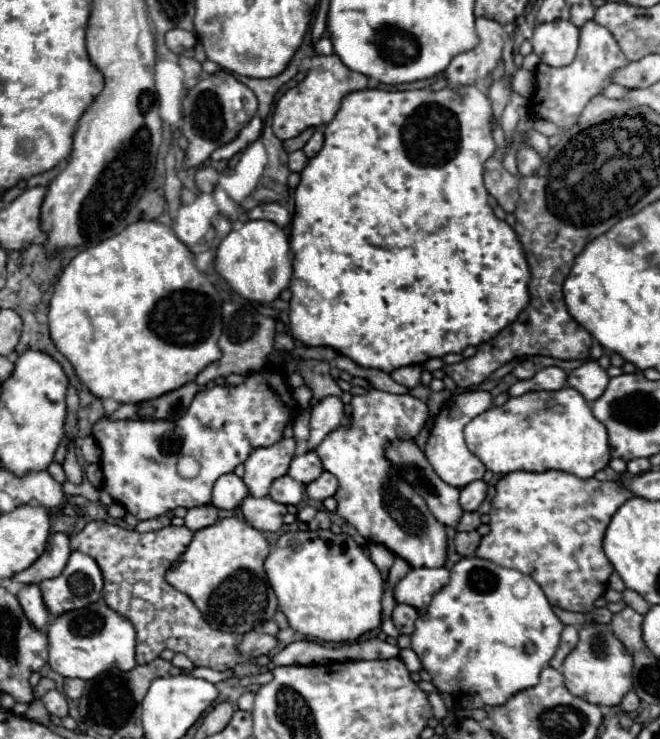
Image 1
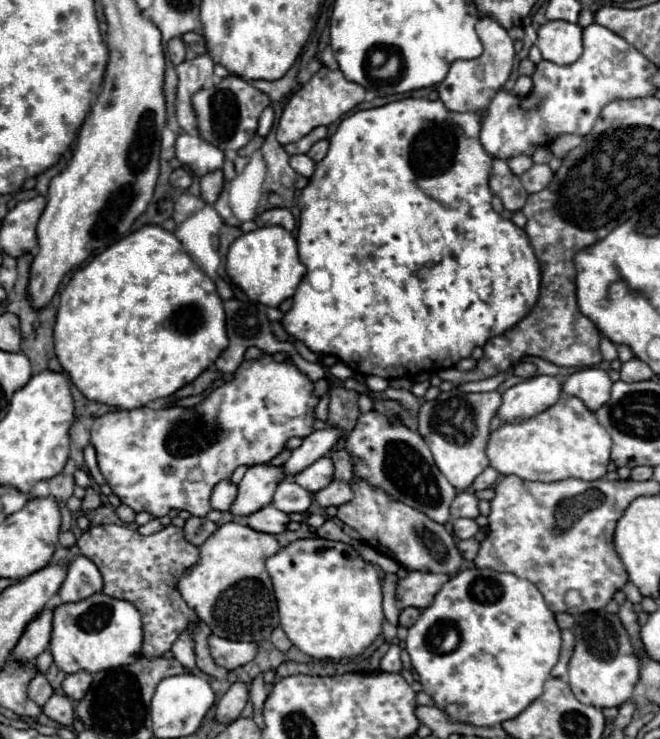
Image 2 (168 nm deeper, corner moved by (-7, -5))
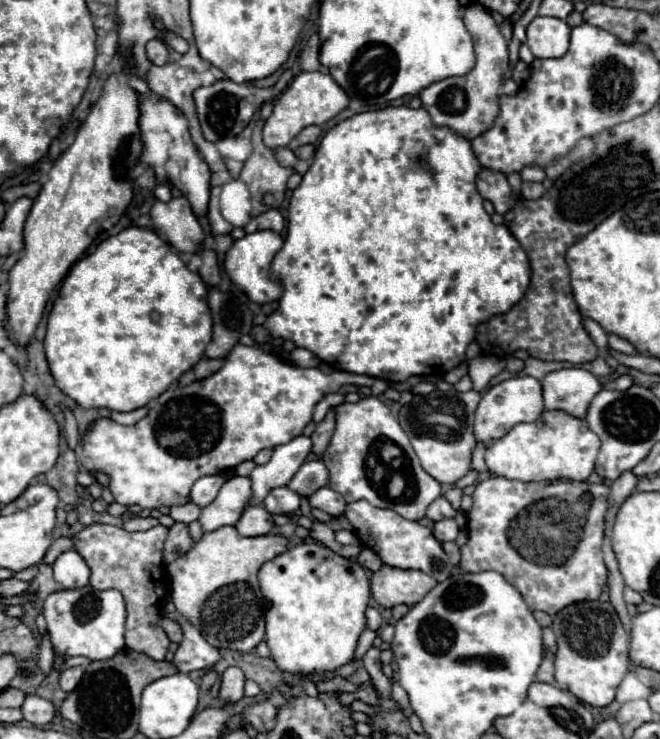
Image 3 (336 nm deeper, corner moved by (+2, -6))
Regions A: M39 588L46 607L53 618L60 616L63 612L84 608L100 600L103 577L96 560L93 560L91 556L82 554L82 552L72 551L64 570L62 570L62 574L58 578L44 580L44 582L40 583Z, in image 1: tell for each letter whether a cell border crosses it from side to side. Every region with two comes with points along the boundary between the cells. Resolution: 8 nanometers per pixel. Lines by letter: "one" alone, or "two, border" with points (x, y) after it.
A: one

